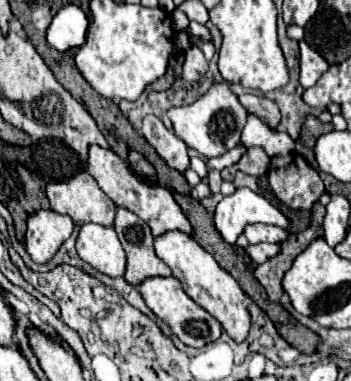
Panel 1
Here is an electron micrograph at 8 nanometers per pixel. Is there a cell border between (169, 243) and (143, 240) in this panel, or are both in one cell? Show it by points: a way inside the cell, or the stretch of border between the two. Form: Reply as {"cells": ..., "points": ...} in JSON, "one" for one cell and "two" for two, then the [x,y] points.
{"cells":"two","points":[[155,237],[154,248],[156,254],[158,255],[158,258],[160,258],[160,260],[163,260],[170,267],[170,270],[172,271],[172,276]]}

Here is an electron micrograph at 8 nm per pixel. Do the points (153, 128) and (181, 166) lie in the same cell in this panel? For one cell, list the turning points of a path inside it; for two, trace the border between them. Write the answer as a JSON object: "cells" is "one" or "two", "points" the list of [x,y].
{"cells":"one","points":[[176,145]]}

